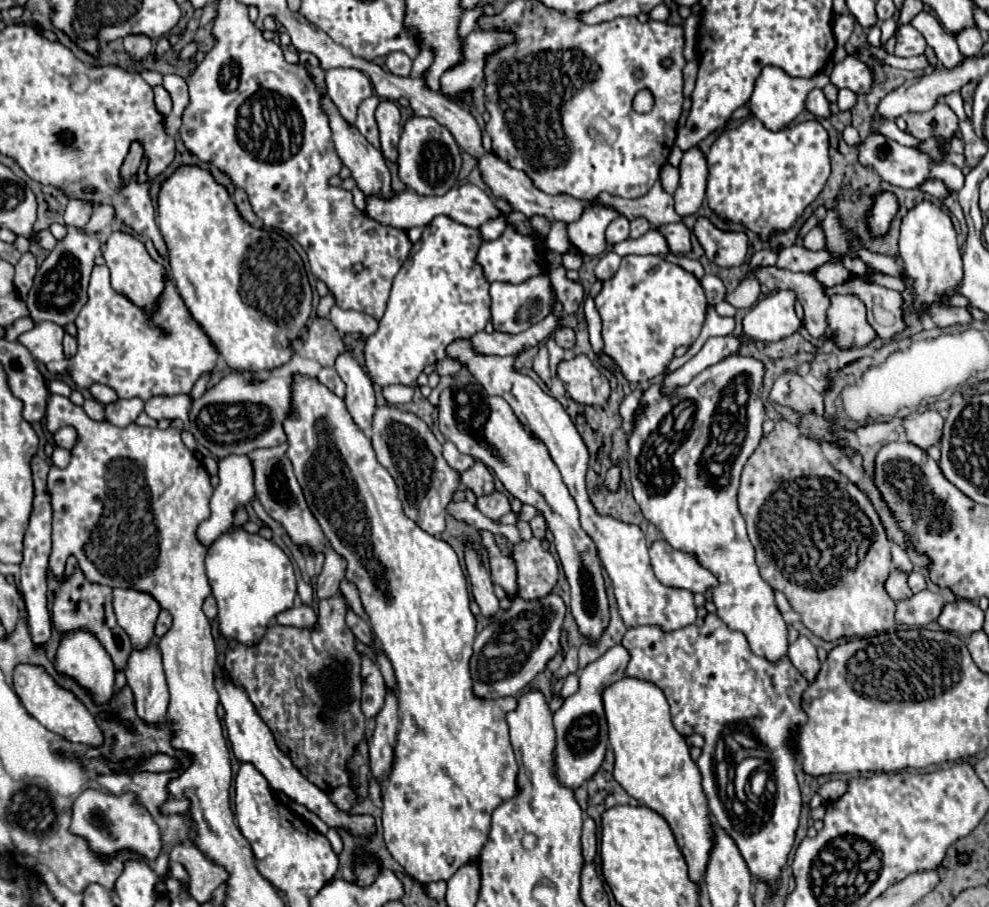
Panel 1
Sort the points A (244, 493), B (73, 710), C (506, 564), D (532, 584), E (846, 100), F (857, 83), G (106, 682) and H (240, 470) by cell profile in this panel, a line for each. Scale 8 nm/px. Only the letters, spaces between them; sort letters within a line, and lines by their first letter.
A H
B
C
D
E
F
G

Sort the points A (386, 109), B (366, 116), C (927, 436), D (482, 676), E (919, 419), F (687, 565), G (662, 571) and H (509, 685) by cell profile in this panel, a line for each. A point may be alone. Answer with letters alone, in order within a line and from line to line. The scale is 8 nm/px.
A
B
C E
D H
F G

